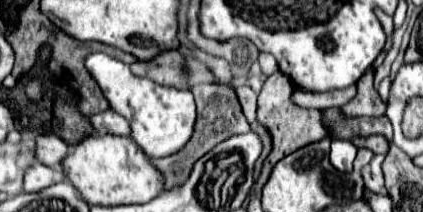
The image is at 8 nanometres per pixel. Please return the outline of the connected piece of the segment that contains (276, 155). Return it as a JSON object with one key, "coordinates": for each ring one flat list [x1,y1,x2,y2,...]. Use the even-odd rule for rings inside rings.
{"coordinates":[[276,71,274,75,270,75,258,95,258,123,264,125,272,137,272,153,266,157,264,165,262,165,262,175,260,177,268,177,272,167,286,155,294,153,300,147,306,147,310,143,322,141,324,137,330,137,328,127,324,125,324,117,322,111,308,111,308,109,300,109,290,101,292,95,292,83,290,79]]}

